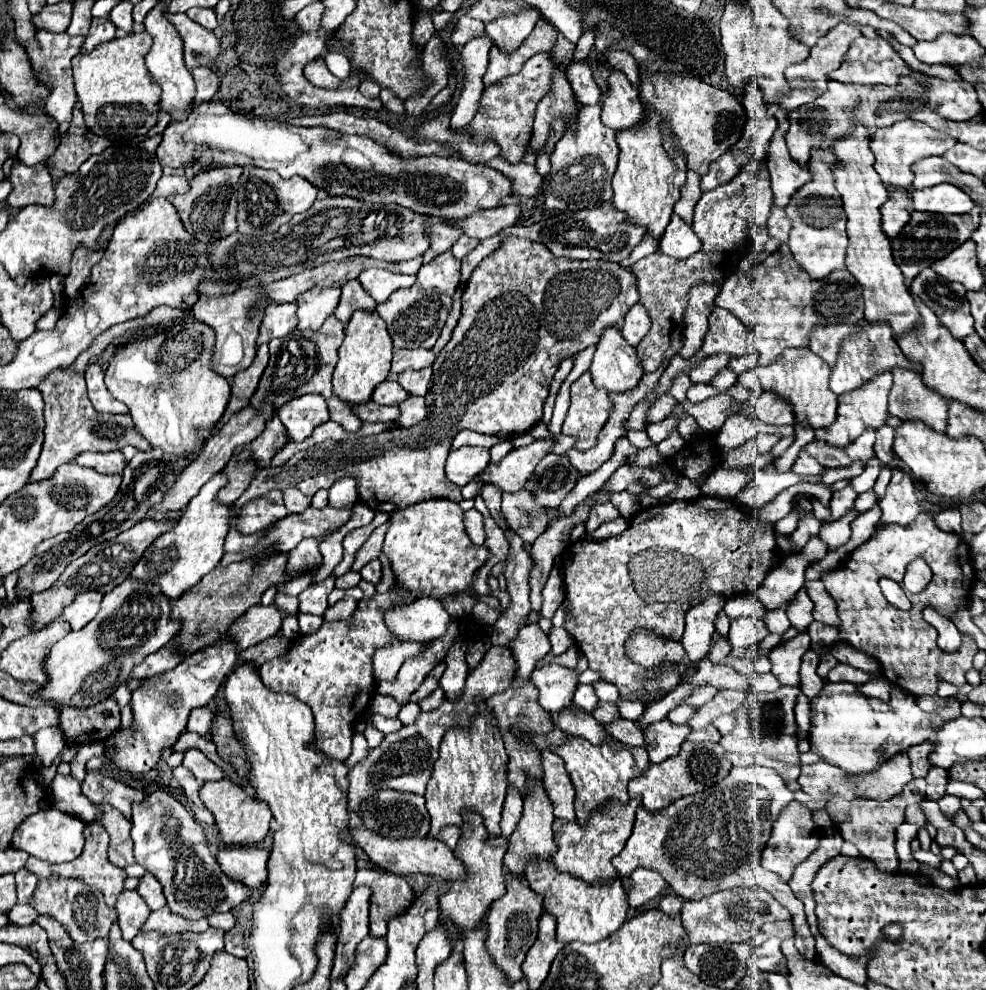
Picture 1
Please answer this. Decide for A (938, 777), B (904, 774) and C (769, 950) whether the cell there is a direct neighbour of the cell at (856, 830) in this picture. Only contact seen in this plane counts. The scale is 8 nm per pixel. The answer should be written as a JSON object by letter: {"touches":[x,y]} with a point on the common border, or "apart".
{"A":{"touches":[926,789]},"B":{"touches":[870,798]},"C":"apart"}

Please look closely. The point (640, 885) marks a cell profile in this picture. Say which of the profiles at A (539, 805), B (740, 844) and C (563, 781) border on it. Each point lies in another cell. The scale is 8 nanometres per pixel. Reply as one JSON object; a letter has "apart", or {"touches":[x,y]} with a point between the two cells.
{"A":"apart","B":{"touches":[653,871]},"C":"apart"}

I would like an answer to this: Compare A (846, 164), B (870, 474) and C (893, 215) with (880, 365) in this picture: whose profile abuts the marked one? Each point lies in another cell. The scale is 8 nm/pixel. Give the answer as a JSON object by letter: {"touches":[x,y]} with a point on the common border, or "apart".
{"A":{"touches":[880,321]},"B":"apart","C":"apart"}

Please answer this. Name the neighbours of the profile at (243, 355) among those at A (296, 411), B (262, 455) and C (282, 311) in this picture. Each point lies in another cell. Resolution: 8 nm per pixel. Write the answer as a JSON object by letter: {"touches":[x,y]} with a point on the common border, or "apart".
{"A":"apart","B":"apart","C":{"touches":[259,324]}}

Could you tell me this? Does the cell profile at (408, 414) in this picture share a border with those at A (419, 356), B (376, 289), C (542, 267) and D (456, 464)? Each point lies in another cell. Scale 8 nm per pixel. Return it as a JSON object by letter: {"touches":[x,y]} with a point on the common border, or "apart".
{"A":"apart","B":"apart","C":{"touches":[418,421]},"D":"apart"}

